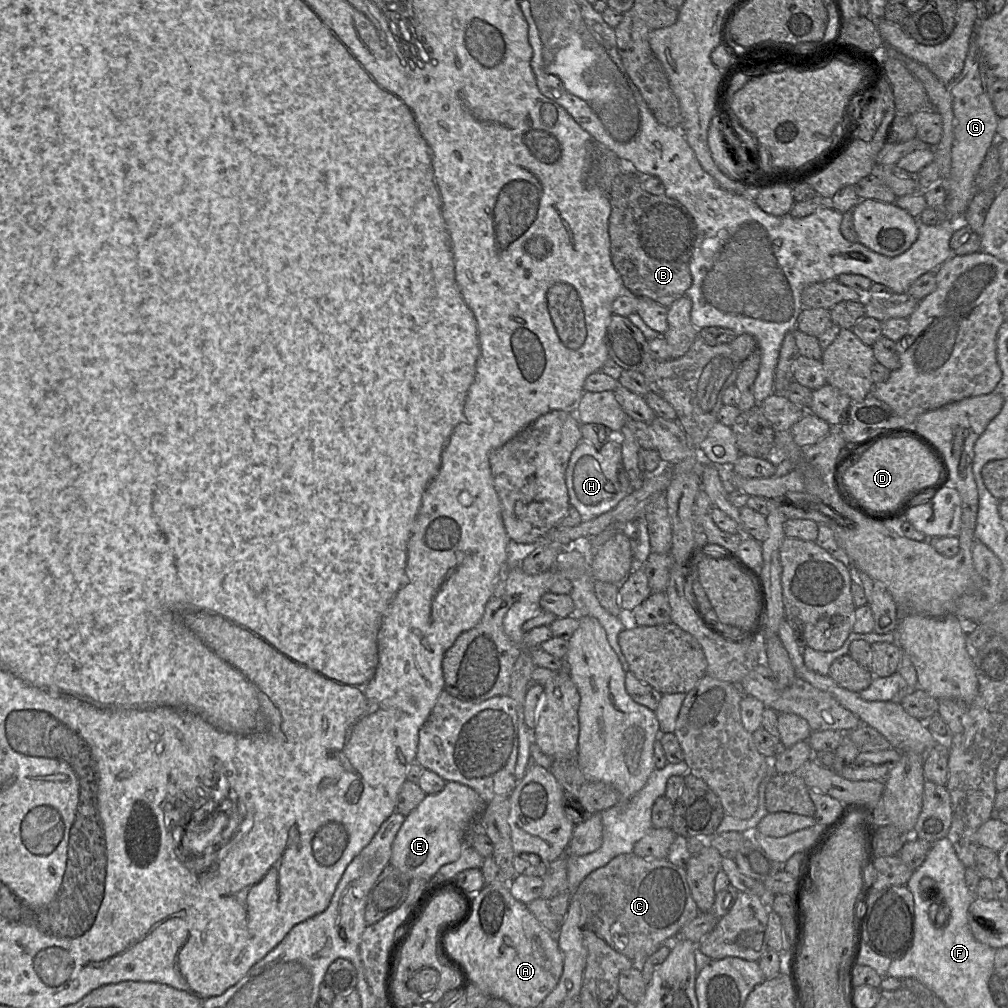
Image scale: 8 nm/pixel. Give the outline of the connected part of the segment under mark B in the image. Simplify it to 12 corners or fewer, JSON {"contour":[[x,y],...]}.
{"contour":[[620,172],[611,261],[637,297],[669,307],[692,284],[688,210]]}

